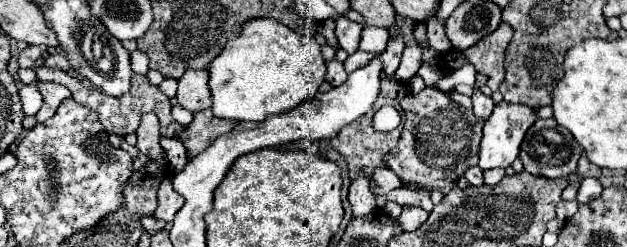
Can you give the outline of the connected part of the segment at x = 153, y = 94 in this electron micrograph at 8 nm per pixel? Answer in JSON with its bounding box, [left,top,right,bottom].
[36,67,186,139]

